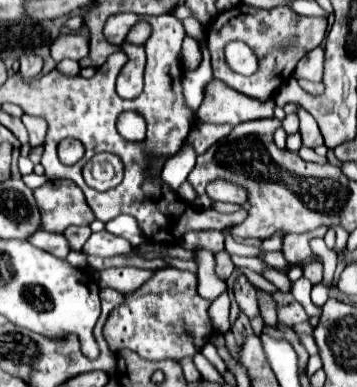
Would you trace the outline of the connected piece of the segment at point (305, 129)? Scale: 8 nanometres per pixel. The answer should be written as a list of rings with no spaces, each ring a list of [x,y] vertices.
[[[289,103],[285,105],[286,115],[297,113],[299,117],[299,132],[302,136],[302,145],[315,149],[317,146],[324,144],[324,139],[315,119],[304,108],[299,105]]]

